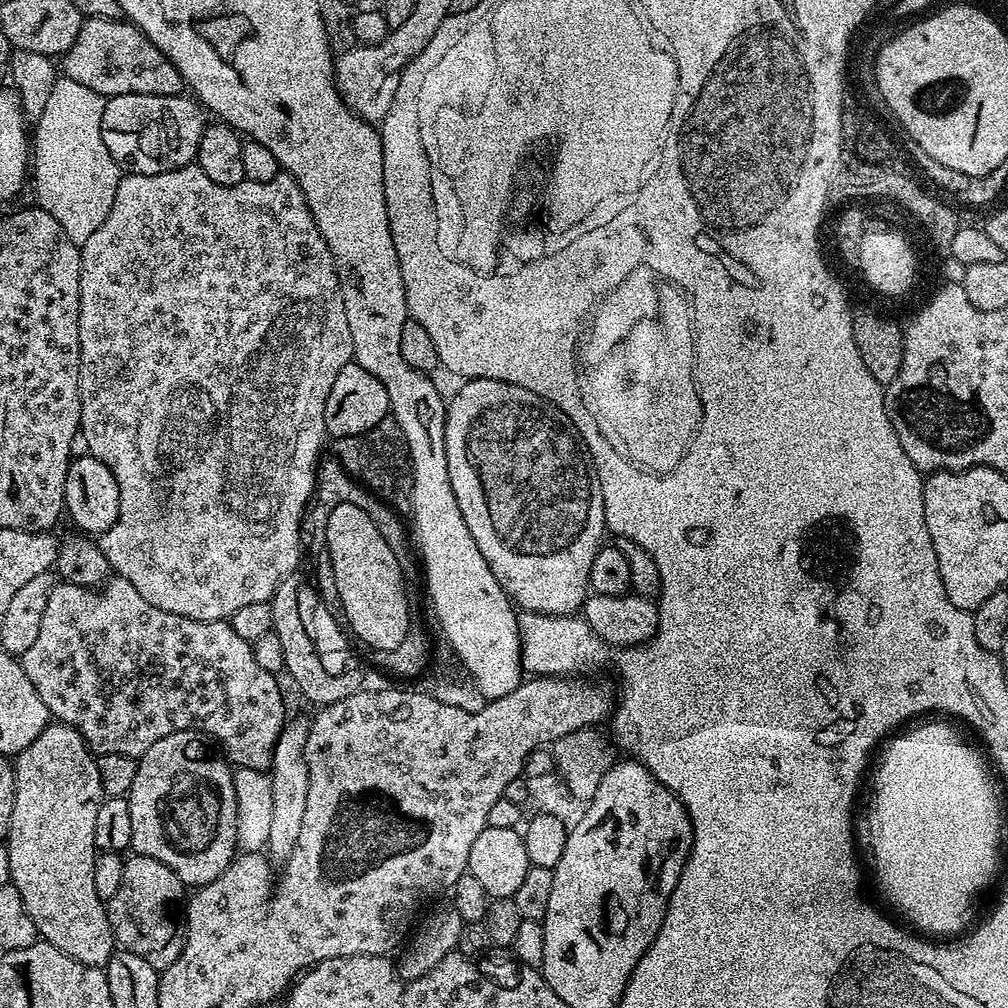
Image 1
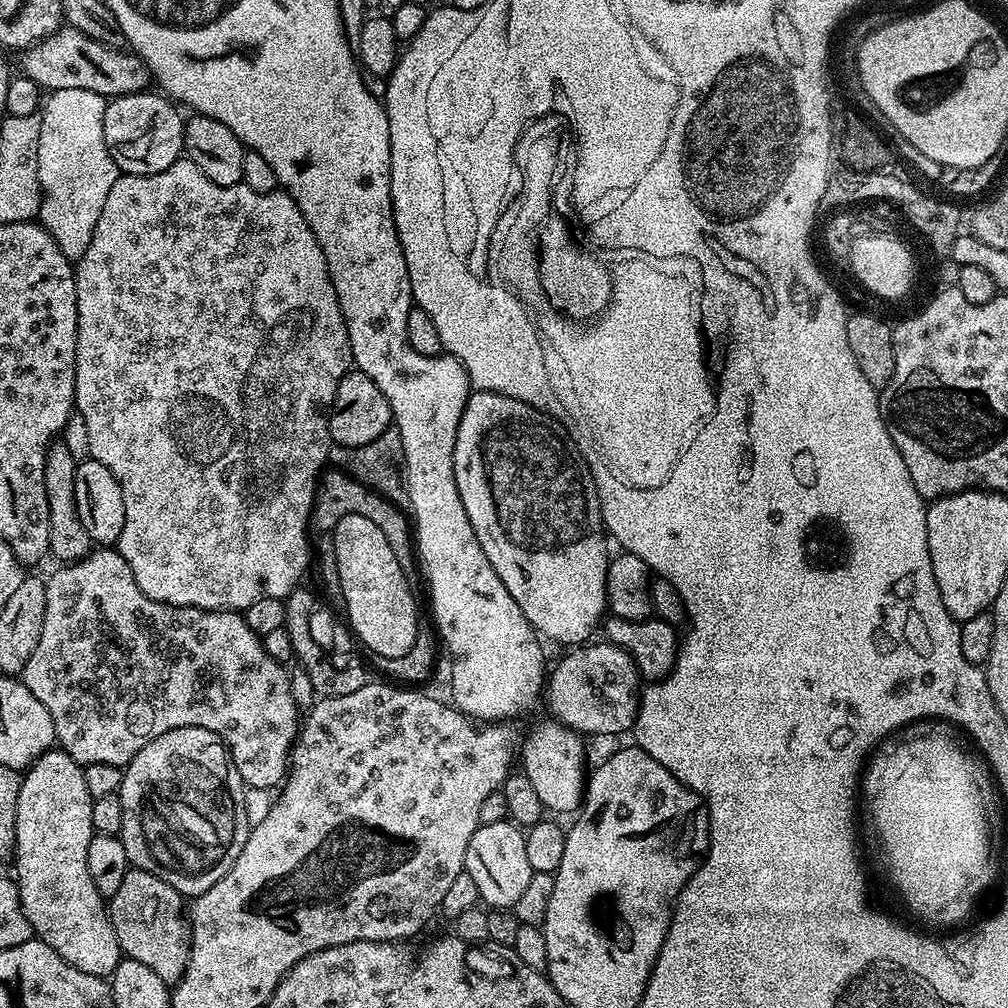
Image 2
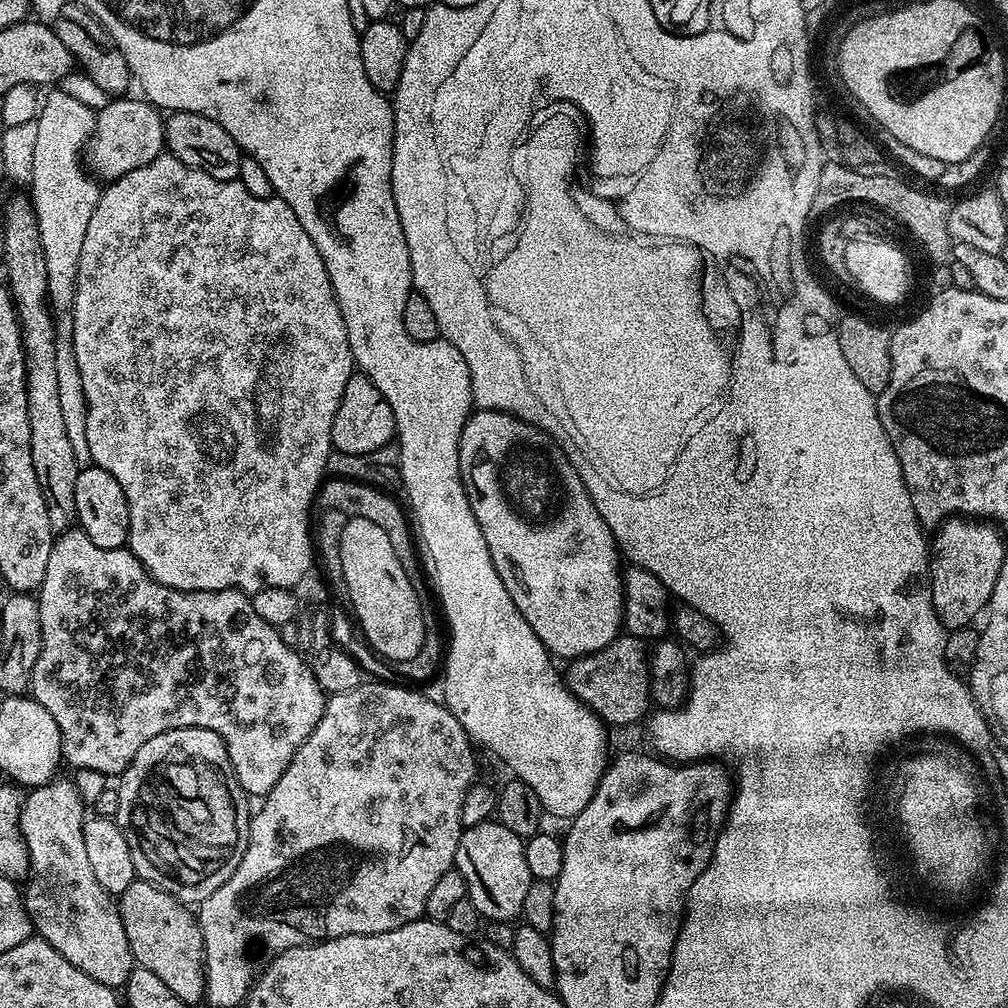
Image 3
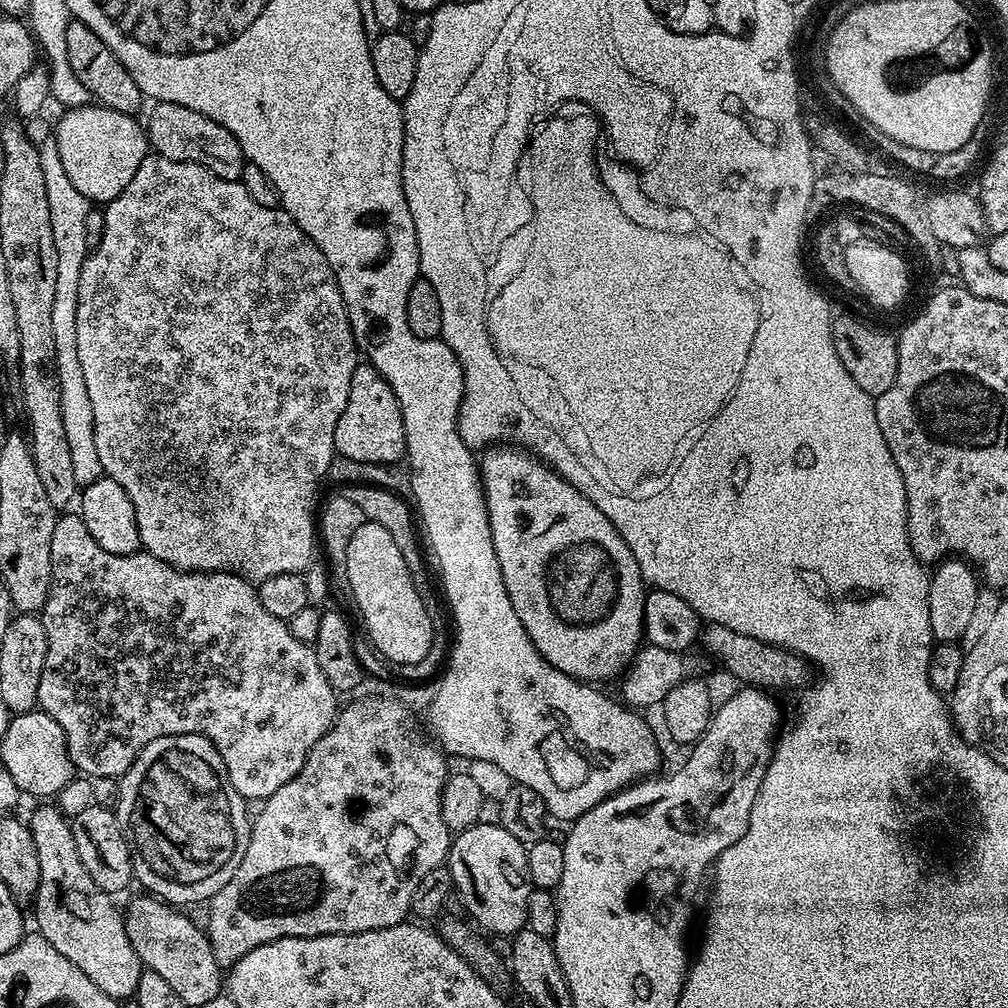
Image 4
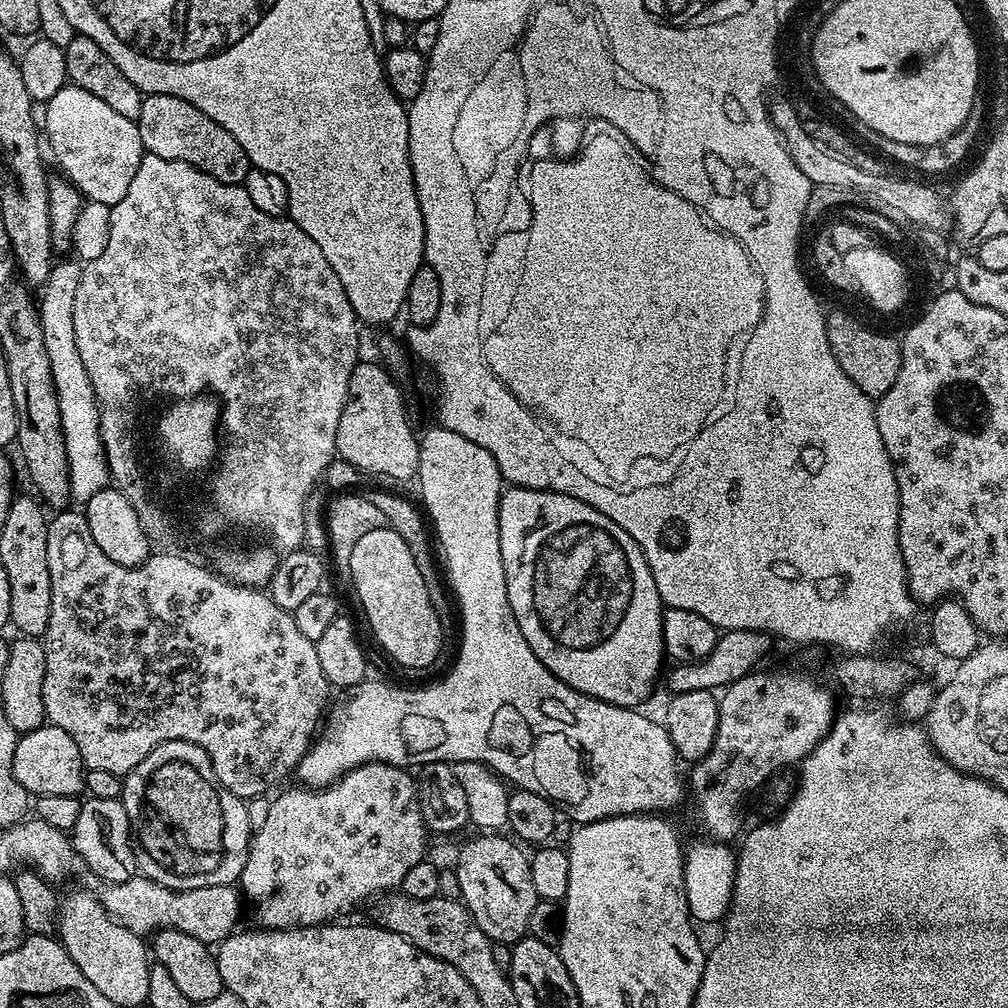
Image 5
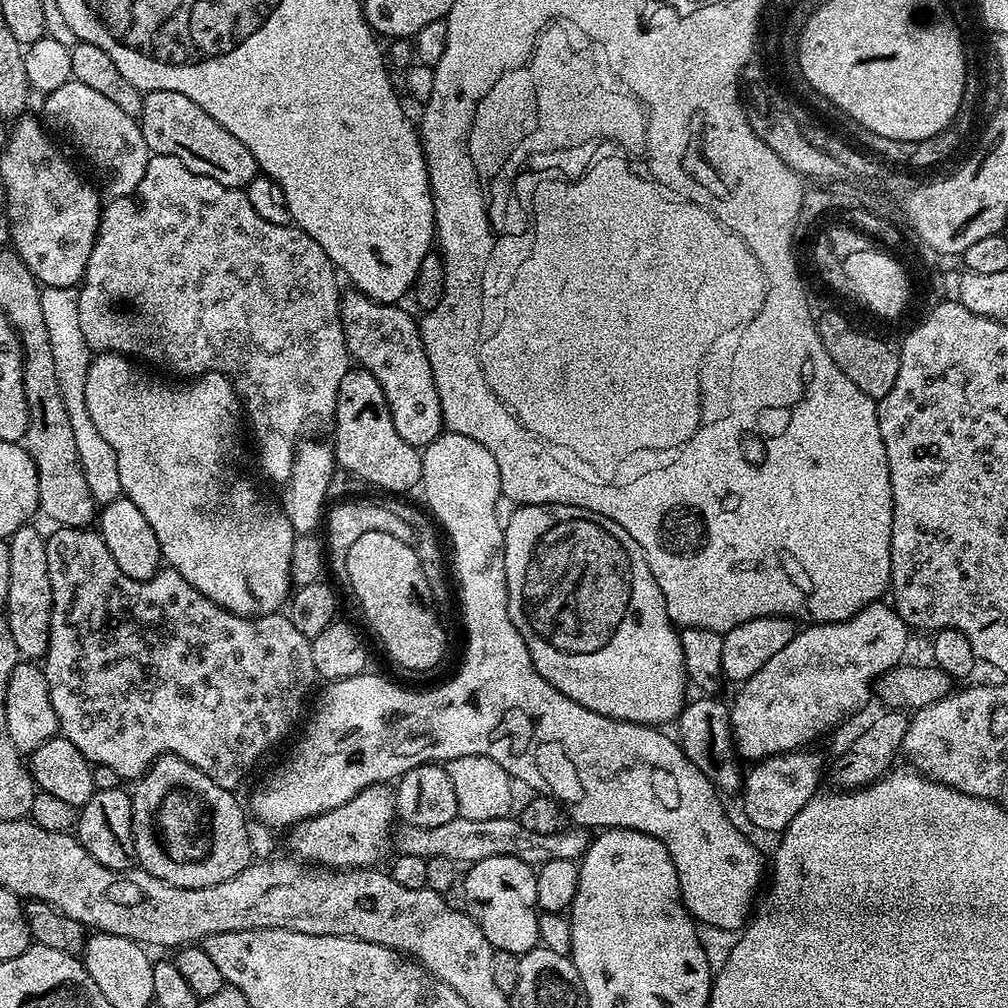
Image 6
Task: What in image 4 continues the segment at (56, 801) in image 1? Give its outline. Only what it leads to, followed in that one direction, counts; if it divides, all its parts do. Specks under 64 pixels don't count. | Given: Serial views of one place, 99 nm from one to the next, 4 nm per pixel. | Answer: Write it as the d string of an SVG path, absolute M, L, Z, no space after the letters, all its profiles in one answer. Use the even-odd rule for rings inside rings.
M44 802L40 809L33 814L30 819L30 827L32 829L32 837L34 838L34 846L38 846L38 864L42 870L42 878L38 886L38 894L34 901L34 909L36 908L36 924L39 935L46 938L46 942L50 942L50 946L54 946L54 950L58 950L58 954L62 954L62 958L70 958L70 962L74 962L74 966L78 966L78 970L82 970L82 974L86 974L86 978L90 978L90 982L94 982L94 986L98 986L98 990L102 990L102 994L110 994L110 998L114 998L118 1002L124 1002L124 999L135 997L138 990L138 978L142 971L142 965L138 954L134 950L134 946L130 946L130 938L126 938L126 926L124 925L124 917L121 909L116 909L116 904L111 895L102 890L102 886L98 886L98 882L94 882L94 878L90 878L90 870L86 870L86 866L82 866L82 858L78 858L78 846L74 846L74 834L72 833L72 825L69 817L65 816L55 803Z

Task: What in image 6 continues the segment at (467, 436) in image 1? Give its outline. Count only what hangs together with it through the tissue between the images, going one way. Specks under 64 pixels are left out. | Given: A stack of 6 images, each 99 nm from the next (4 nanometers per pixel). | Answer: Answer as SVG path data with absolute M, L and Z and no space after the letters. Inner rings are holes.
M521 504L511 510L512 517L503 525L508 613L518 634L522 634L522 642L526 642L526 650L530 650L530 658L538 674L542 674L542 678L546 678L546 682L550 682L554 690L562 690L566 698L572 698L586 710L597 712L606 718L653 726L671 725L686 703L682 642L677 625L672 623L670 614L666 610L666 598L662 590L658 590L658 582L654 582L654 574L650 574L650 566L642 554L642 546L638 546L638 542L634 542L634 538L630 538L630 534L626 534L626 530L618 526L618 522L602 514L594 514L594 510L561 504Z

